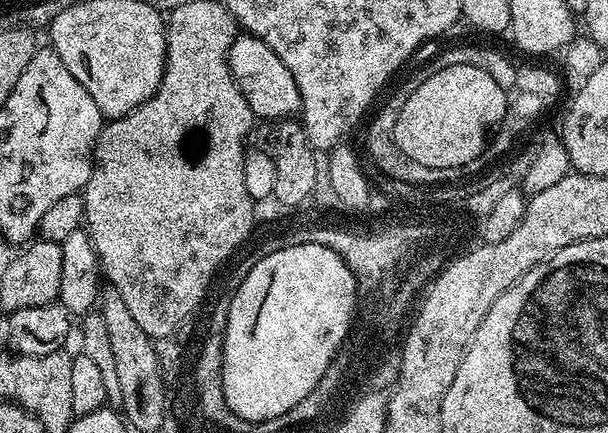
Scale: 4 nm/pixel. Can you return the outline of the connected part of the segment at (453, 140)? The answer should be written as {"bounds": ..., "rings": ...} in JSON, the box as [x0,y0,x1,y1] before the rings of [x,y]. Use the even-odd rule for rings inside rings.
{"bounds":[395,66,507,168],"rings":[[[453,66],[432,75],[401,108],[397,117],[395,139],[401,149],[415,163],[423,163],[429,168],[462,167],[463,164],[477,159],[487,145],[489,134],[498,126],[505,115],[507,90],[497,85],[497,80],[480,67]]]}

